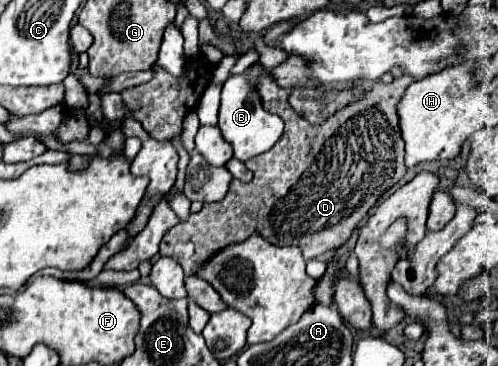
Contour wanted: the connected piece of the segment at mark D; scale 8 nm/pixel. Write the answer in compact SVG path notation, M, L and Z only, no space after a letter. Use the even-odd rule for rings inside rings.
M263 73L261 77L257 77L257 79L255 79L255 87L257 87L257 91L259 91L259 95L261 95L263 109L269 111L269 113L279 115L279 117L283 119L283 123L285 123L283 137L281 137L269 151L265 151L265 153L261 153L261 155L245 161L247 169L253 171L253 179L251 179L249 183L239 183L237 179L233 179L233 181L231 181L231 187L229 187L229 191L227 191L227 195L225 195L225 199L221 199L221 201L217 201L217 203L205 203L199 213L193 213L193 215L187 217L187 221L171 227L171 229L163 235L163 239L161 239L161 251L159 251L159 253L165 255L165 257L175 259L175 261L183 267L185 275L195 275L217 251L221 251L221 249L225 249L225 247L229 247L229 245L241 243L241 241L249 239L253 233L261 235L263 239L267 239L267 241L273 243L273 245L297 245L297 247L301 247L303 257L305 257L307 261L309 261L309 259L315 259L315 257L319 257L319 255L323 255L323 253L327 253L327 251L339 249L339 247L351 237L351 233L355 231L355 227L359 225L359 221L361 221L361 219L369 213L369 209L379 201L379 197L381 197L389 187L393 187L393 185L405 175L405 171L407 171L407 167L405 167L405 151L403 151L403 145L405 145L405 143L403 143L403 139L401 139L401 129L399 129L399 123L397 123L395 103L401 99L401 95L405 93L405 89L407 89L411 83L413 83L413 79L409 79L409 77L397 77L393 83L383 83L383 81L359 81L361 91L363 91L363 97L361 97L357 103L353 101L353 103L349 103L347 107L335 111L335 113L333 113L331 117L327 117L323 123L311 125L307 119L303 119L303 117L289 105L289 101L287 101L287 99L289 99L289 89L281 89L281 87L273 81L273 77L269 77L267 73ZM185 245L193 245L193 249L187 251Z

